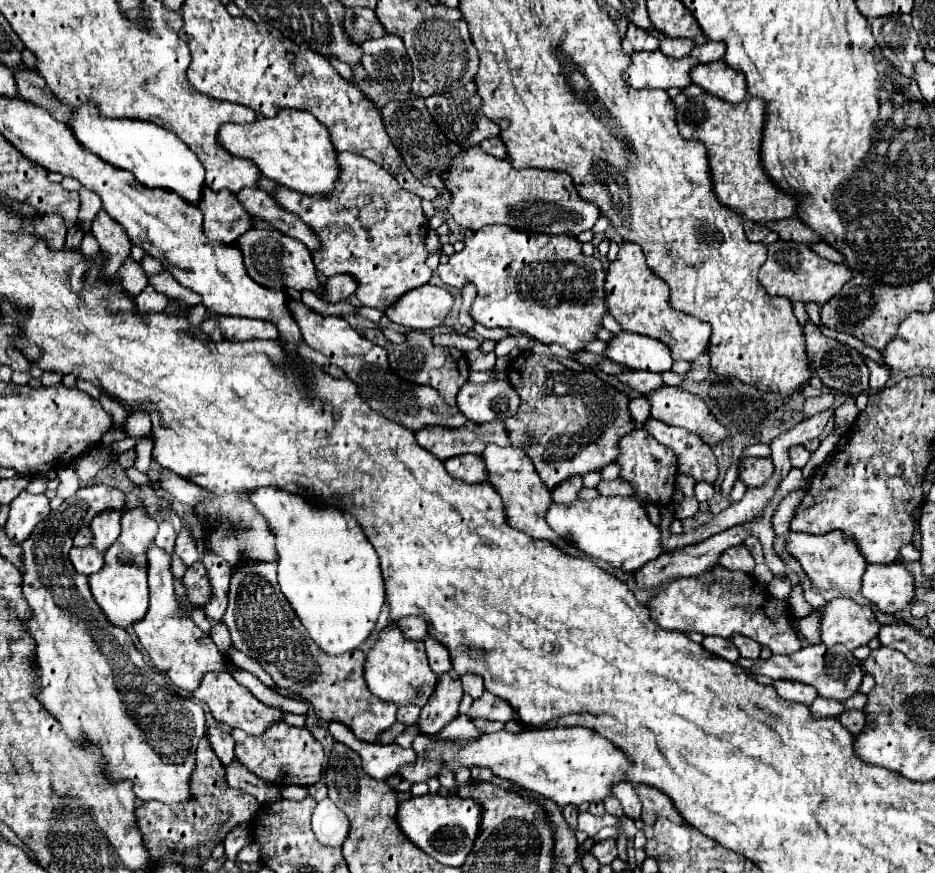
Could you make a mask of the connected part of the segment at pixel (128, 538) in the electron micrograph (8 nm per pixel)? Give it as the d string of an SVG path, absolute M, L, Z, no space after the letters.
M129 509L121 517L123 533L117 537L115 545L105 551L105 565L99 573L89 575L89 587L97 601L97 605L103 609L105 617L121 627L127 629L129 625L141 621L147 613L149 603L149 591L147 591L147 545L153 541L157 533L157 521L151 519L145 509Z

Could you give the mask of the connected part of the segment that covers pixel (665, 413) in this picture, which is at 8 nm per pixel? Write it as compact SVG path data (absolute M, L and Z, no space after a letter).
M663 387L653 393L647 393L651 401L651 417L667 425L685 427L687 431L697 433L703 441L717 445L727 439L727 429L717 423L709 413L709 407L701 397L681 389L681 387Z

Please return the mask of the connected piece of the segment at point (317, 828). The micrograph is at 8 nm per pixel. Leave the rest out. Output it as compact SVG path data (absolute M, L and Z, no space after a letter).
M323 799L317 803L313 811L313 833L325 847L341 847L345 837L349 835L349 819L331 799Z

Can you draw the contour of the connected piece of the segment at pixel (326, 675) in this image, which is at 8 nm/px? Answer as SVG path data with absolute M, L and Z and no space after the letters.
M241 557L241 565L233 569L229 587L229 607L223 623L231 633L231 641L243 653L249 653L279 687L303 695L323 721L339 721L347 725L355 737L363 741L377 741L377 735L389 729L397 719L397 705L373 697L363 679L365 653L353 649L341 657L329 657L309 637L293 613L289 601L277 583L277 565L267 561L253 561Z

